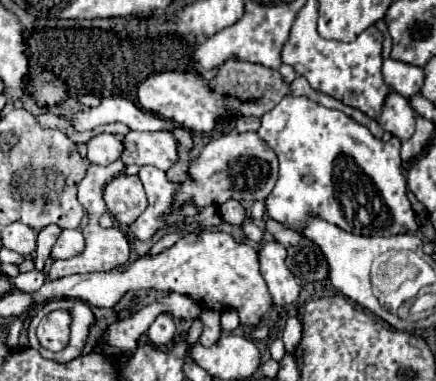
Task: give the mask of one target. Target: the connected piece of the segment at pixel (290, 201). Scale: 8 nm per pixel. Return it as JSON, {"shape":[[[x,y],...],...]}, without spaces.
{"shape":[[[286,96],[276,108],[266,112],[258,136],[274,150],[280,162],[278,182],[266,198],[266,210],[276,222],[298,228],[308,212],[316,212],[320,218],[360,236],[392,236],[418,230],[406,198],[406,180],[400,168],[400,140],[380,142],[352,118],[338,110],[328,110],[306,96]]]}

